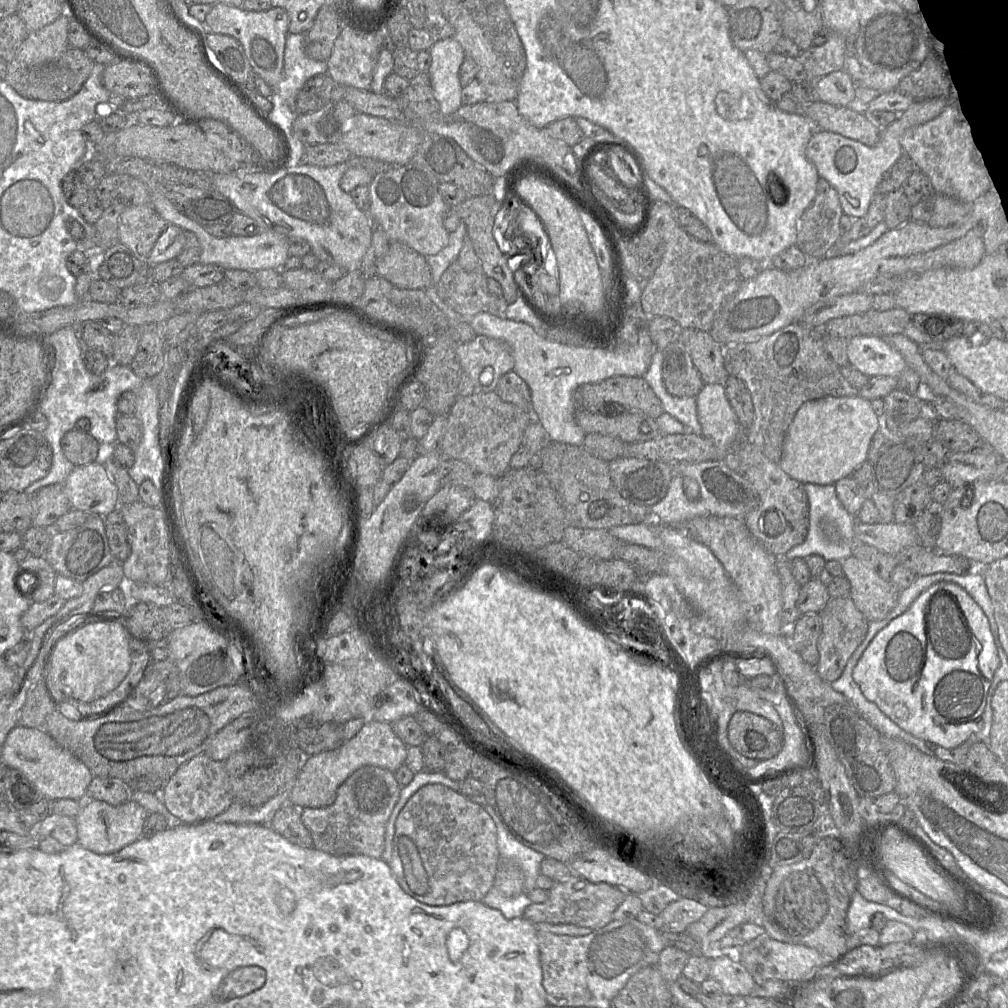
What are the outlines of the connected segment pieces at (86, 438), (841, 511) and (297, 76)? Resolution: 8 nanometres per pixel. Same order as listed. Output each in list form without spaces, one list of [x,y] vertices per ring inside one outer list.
[[[70,430],[61,438],[64,456],[75,467],[93,463],[98,456],[99,443],[89,433]]]
[[[807,483],[804,489],[809,502],[809,530],[805,541],[790,550],[784,558],[788,561],[806,559],[809,556],[821,556],[827,561],[843,562],[852,556],[855,545],[860,544],[854,535],[856,517],[849,514],[839,501],[834,485]]]
[[[288,33],[284,51],[284,70],[283,79],[277,85],[277,91],[270,97],[274,106],[270,117],[278,123],[285,131],[291,146],[289,166],[296,166],[303,162],[305,144],[293,137],[292,124],[294,115],[303,115],[297,113],[296,97],[304,84],[312,77],[319,74],[328,74],[328,65],[326,61],[318,61],[309,58],[304,52],[304,34]]]

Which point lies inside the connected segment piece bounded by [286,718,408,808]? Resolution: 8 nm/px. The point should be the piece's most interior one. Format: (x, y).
(316, 784)

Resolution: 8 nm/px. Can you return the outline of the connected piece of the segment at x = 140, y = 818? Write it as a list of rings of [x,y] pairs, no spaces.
[[[85,799],[80,812],[75,817],[78,833],[77,844],[97,854],[115,853],[142,836],[147,815],[148,812],[132,799],[120,805]]]

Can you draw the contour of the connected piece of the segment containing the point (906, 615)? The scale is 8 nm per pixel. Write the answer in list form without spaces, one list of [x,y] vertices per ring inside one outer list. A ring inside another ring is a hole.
[[[939,583],[879,631],[856,664],[852,677],[864,697],[898,727],[935,746],[955,748],[978,731],[987,691],[999,667],[989,621],[980,606],[960,586]]]

